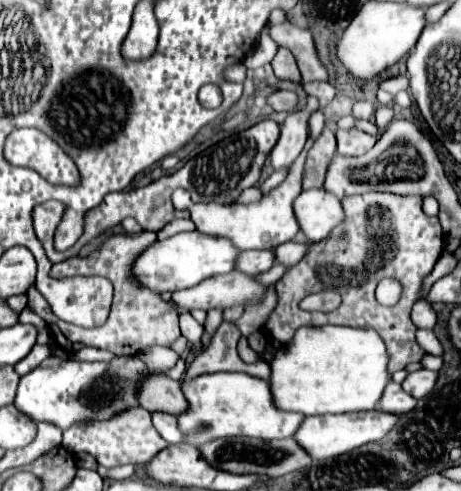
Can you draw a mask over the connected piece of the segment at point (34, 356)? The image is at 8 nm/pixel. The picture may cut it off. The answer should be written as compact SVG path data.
M47 343L47 345L35 345L29 355L25 355L19 363L15 363L15 371L17 371L19 375L29 373L29 371L31 371L33 367L37 367L43 359L47 359L53 349L55 349L55 345L49 345L49 343Z

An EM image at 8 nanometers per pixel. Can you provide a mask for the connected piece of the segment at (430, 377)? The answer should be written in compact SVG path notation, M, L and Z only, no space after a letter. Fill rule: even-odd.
M419 369L419 371L409 373L407 379L401 383L401 387L403 387L403 391L409 393L411 397L421 399L421 397L425 397L427 393L431 393L431 389L435 387L435 381L437 381L437 373L435 373L435 371Z

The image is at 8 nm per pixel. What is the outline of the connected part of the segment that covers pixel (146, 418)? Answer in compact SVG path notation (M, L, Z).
M131 407L121 413L115 413L107 421L87 421L83 425L71 425L67 433L63 433L63 445L73 453L89 453L97 459L103 467L117 467L117 465L141 465L155 457L161 449L169 443L155 431L151 423L151 413L143 407Z

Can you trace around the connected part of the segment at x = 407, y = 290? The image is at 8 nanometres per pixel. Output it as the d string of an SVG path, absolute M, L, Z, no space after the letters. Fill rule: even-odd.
M377 191L343 197L341 207L343 207L345 219L331 231L331 235L327 239L323 239L319 243L309 243L305 257L297 265L289 267L287 273L277 281L279 303L277 303L275 311L271 313L269 321L265 323L265 329L269 331L269 335L285 345L293 339L295 331L303 325L327 325L327 323L331 323L331 325L347 325L347 327L361 327L361 329L367 327L367 329L375 329L379 333L379 337L383 339L383 343L387 345L387 353L389 353L387 369L389 369L389 373L405 369L407 363L421 361L425 351L415 341L417 327L413 325L409 313L411 313L413 303L417 301L423 277L431 273L435 261L443 253L441 223L437 217L425 215L421 209L421 203L423 203L421 195L395 195L395 193L377 193ZM385 277L397 279L403 287L401 299L393 307L385 307L385 305L377 303L377 299L375 299L375 287ZM325 289L335 289L343 297L343 303L339 309L335 309L327 315L295 315L295 311L299 309L299 301L303 297L317 293L317 291L325 291Z

